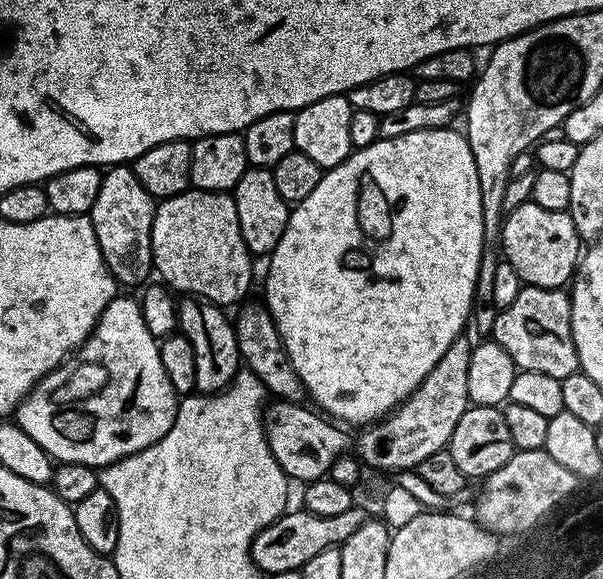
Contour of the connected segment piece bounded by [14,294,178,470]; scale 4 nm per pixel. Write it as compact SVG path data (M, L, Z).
M117 294L112 301L106 306L106 310L102 310L102 314L98 318L98 322L94 326L94 330L89 334L87 340L80 345L75 353L74 361L76 365L72 368L72 373L67 372L67 367L61 366L54 372L47 372L46 375L38 380L30 389L28 395L20 402L20 407L14 413L14 422L26 434L30 434L30 438L34 438L34 442L38 442L38 446L50 456L53 461L61 464L85 464L97 470L104 468L107 464L118 462L122 458L126 458L135 452L141 452L144 448L149 448L154 442L158 442L170 430L170 426L177 423L178 420L178 394L174 390L174 386L170 386L170 382L166 378L166 369L162 366L162 358L160 357L160 346L157 337L150 334L150 330L146 330L146 322L142 322L142 314L140 313L140 301L133 298L132 300L124 294Z

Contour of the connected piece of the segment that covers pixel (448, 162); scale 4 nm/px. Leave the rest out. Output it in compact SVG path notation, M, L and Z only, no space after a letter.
M449 126L447 128L435 128L434 130L418 130L417 132L406 134L402 138L390 138L389 140L378 139L370 146L355 149L352 155L347 156L338 166L327 169L321 175L318 186L314 186L314 191L302 203L295 205L289 211L286 230L282 234L282 238L278 238L278 246L267 257L268 277L264 280L263 303L266 305L268 313L276 319L276 329L286 346L286 354L290 354L290 362L294 366L298 378L302 378L305 393L310 397L310 400L313 400L311 403L321 413L331 417L333 421L343 422L342 420L345 420L348 424L367 426L375 421L383 420L393 408L397 408L422 383L426 378L426 374L430 374L430 370L434 370L434 366L438 366L438 358L442 358L442 354L446 354L446 350L450 350L454 338L458 338L465 331L464 323L465 326L469 323L472 314L472 299L475 296L475 283L478 282L479 262L482 258L482 190L478 190L478 166L474 166L474 154L468 145L468 137L463 131L455 132L454 129L455 127Z

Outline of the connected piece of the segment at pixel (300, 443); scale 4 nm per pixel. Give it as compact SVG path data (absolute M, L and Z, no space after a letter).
M276 400L265 409L263 417L264 436L271 453L293 481L309 484L325 479L334 461L350 450L350 438L339 429L341 427L307 405Z

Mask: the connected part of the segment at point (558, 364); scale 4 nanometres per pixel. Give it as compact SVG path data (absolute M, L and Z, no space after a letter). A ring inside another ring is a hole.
M521 287L518 298L514 298L510 306L499 309L491 339L510 354L517 369L538 370L538 374L565 380L580 366L574 334L570 330L571 305L572 297L564 288Z

